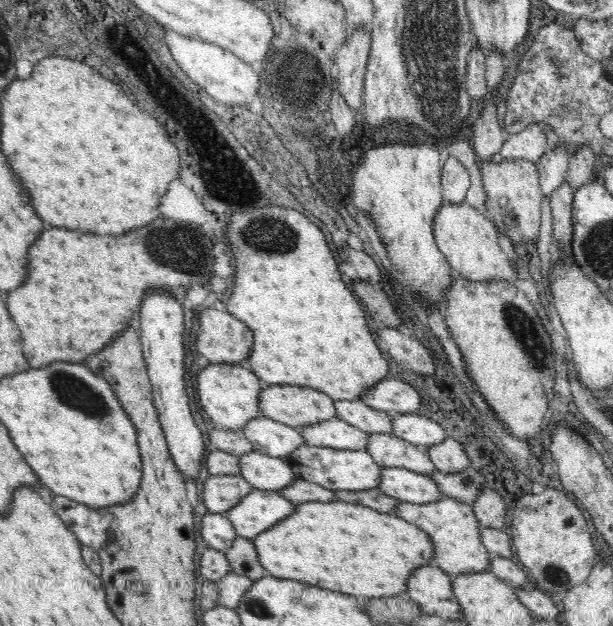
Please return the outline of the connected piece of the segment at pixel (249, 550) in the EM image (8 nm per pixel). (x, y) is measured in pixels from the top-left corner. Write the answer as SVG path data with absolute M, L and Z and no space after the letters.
M237 536L232 545L224 551L231 571L238 575L245 575L252 580L266 577L268 573L258 561L253 540Z

